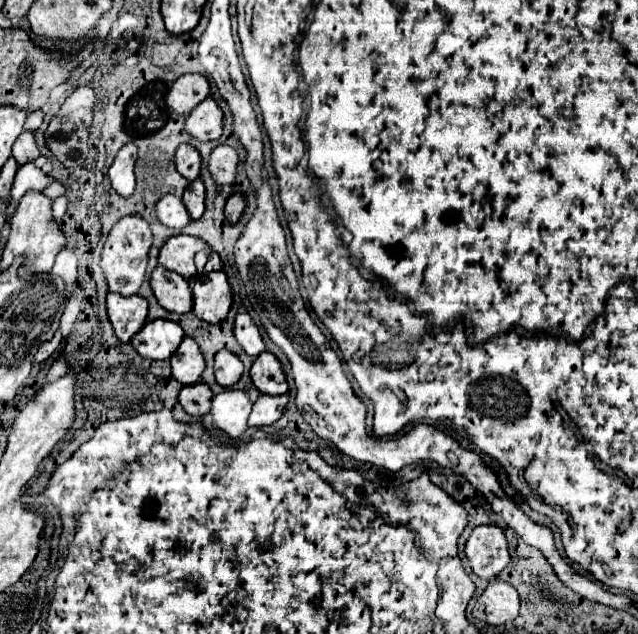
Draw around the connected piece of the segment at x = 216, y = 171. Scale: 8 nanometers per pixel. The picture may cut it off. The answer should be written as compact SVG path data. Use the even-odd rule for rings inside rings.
M219 145L211 151L209 155L209 173L211 173L211 179L215 181L215 185L227 185L227 183L233 183L235 181L235 167L237 167L237 153L235 149L227 147L227 145Z

